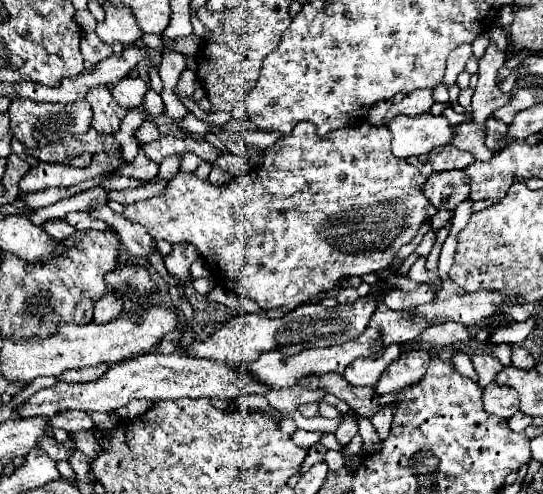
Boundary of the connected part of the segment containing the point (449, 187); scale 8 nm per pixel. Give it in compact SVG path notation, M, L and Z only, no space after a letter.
M462 170L448 172L432 172L422 186L422 194L434 204L438 210L454 210L462 200L468 198L470 186L468 176Z

